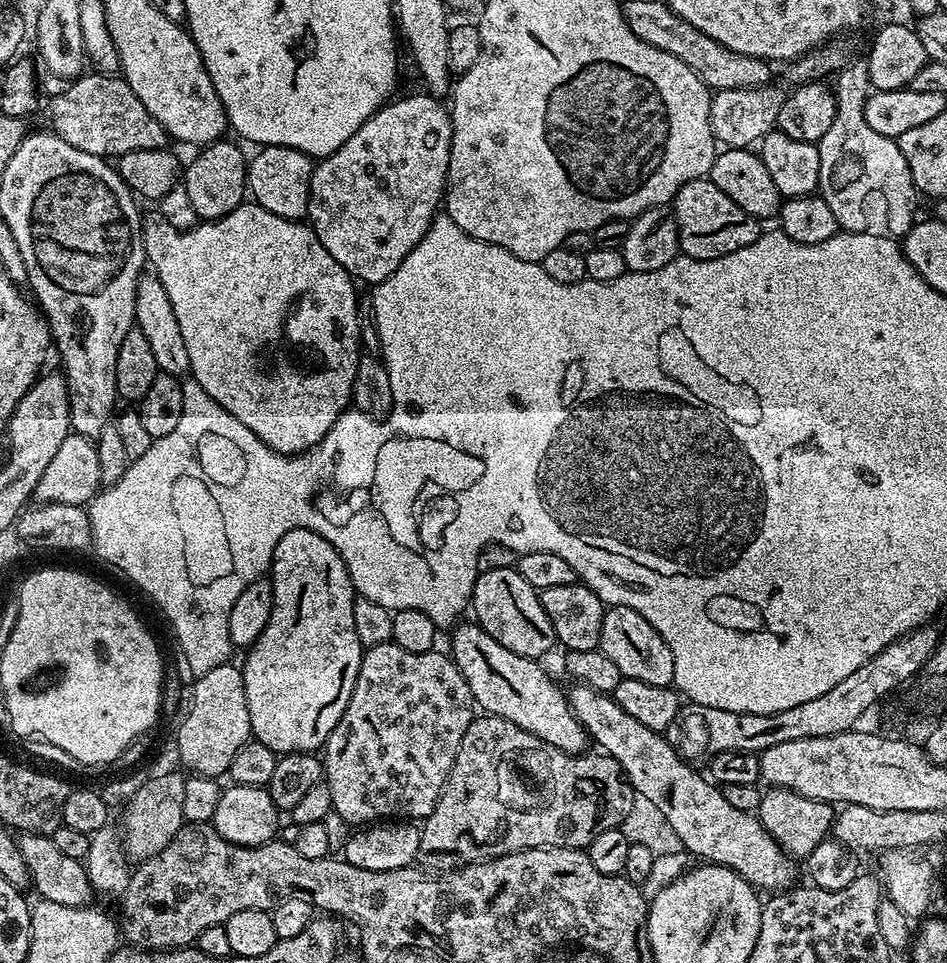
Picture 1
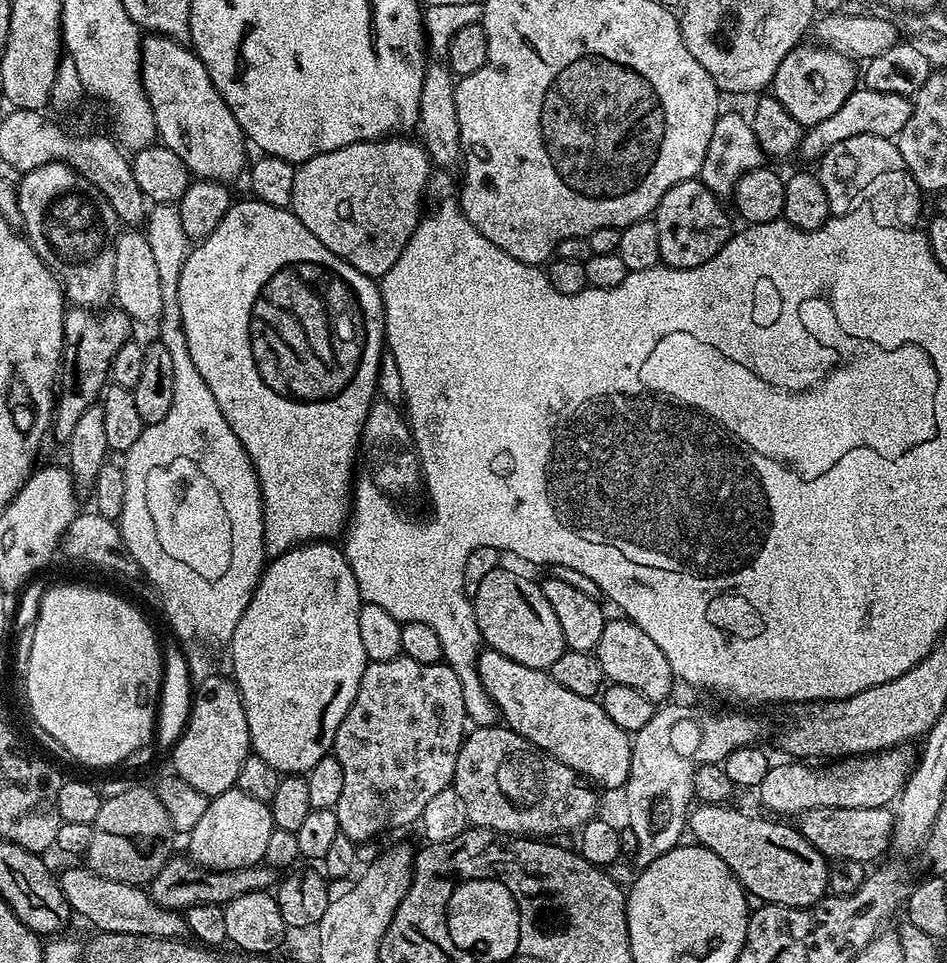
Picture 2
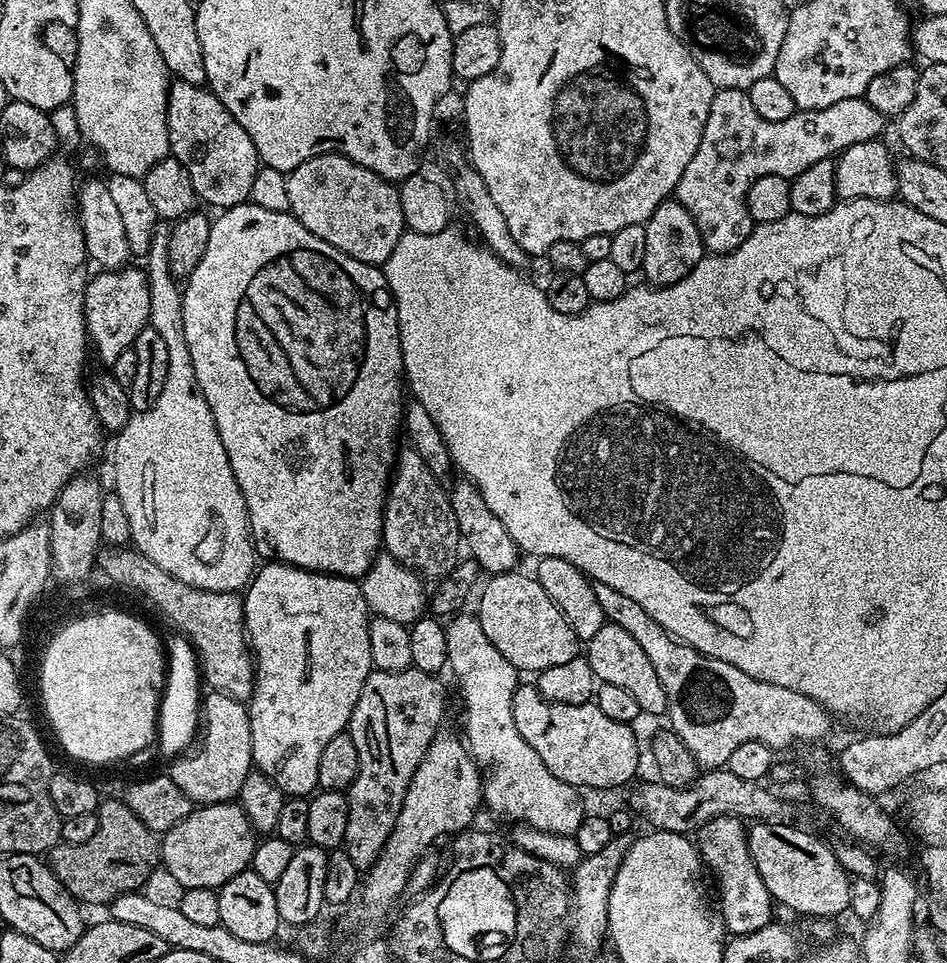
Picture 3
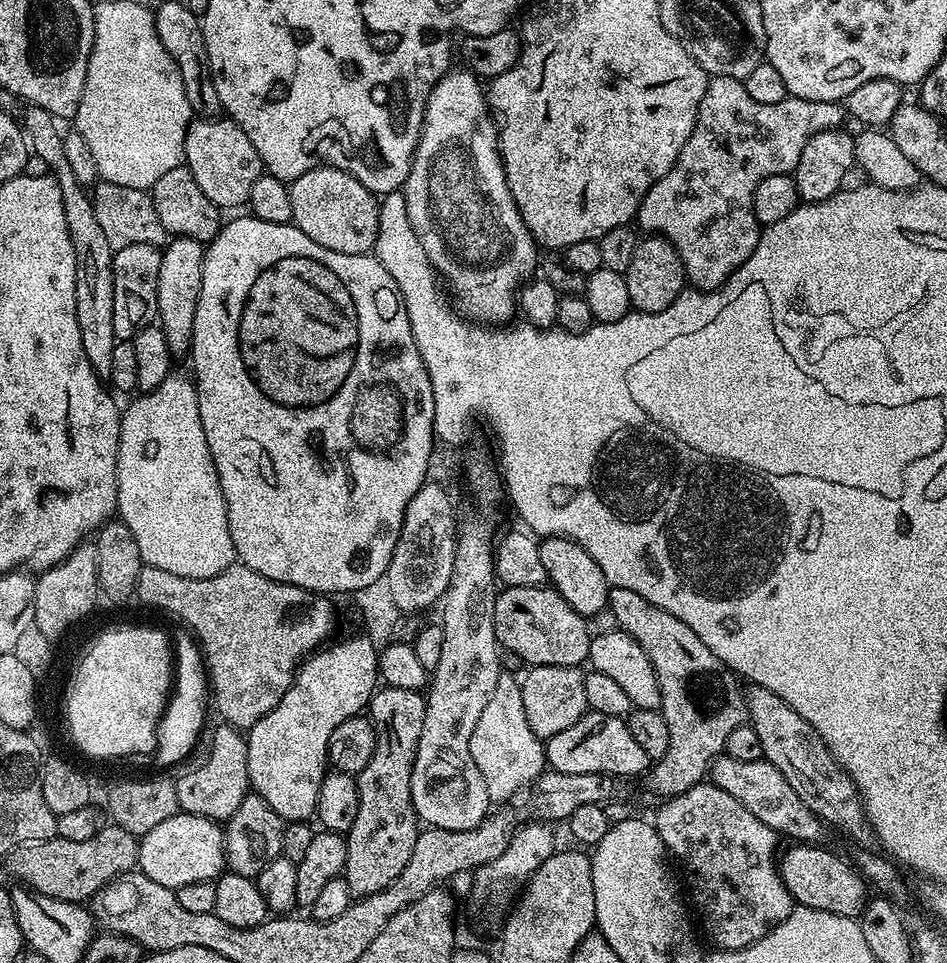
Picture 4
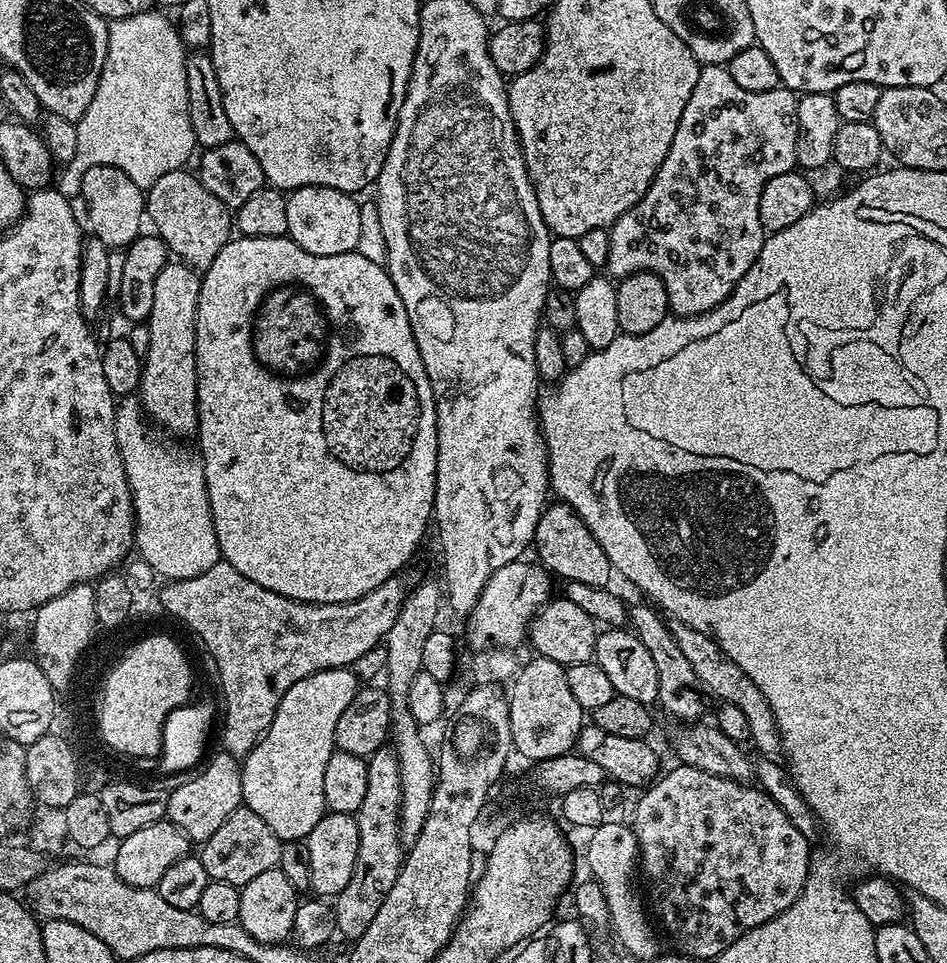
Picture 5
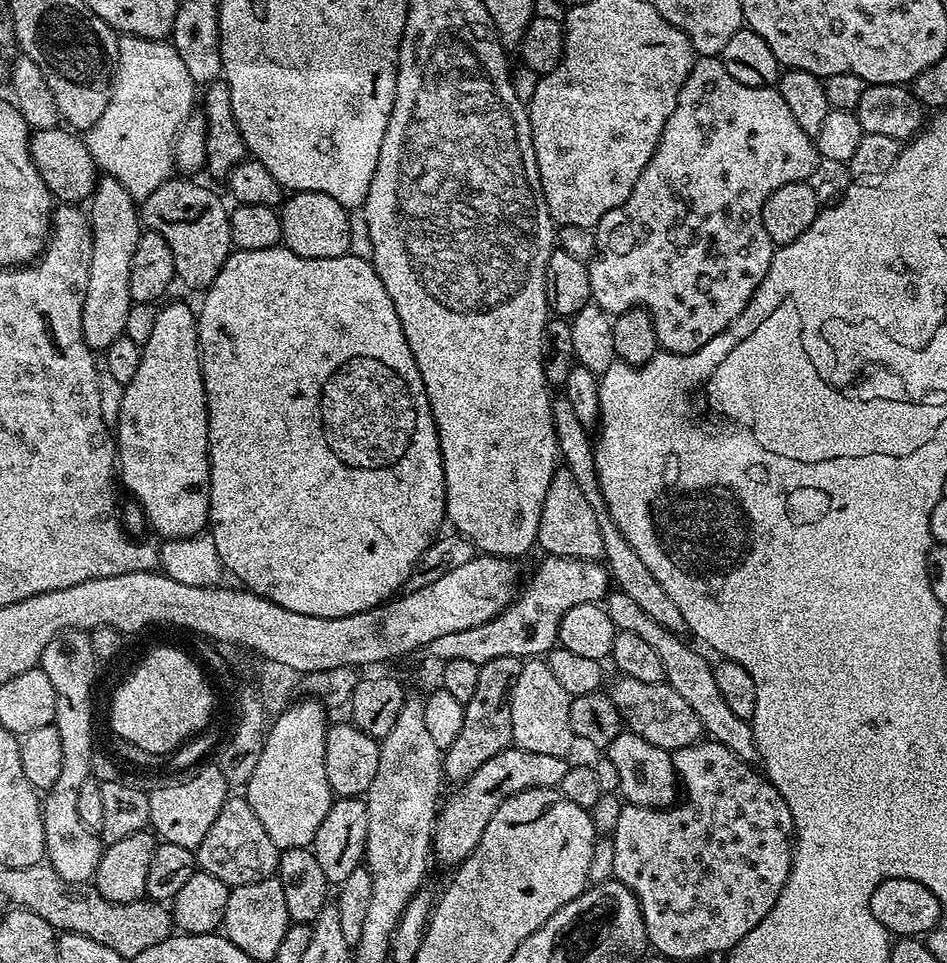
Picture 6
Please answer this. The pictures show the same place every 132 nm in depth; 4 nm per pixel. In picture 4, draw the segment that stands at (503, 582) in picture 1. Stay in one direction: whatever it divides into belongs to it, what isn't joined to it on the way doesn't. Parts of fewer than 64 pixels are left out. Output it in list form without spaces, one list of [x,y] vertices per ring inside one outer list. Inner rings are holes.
[[[518,586],[497,591],[494,602],[494,634],[501,649],[513,652],[528,666],[570,666],[575,668],[583,665],[588,658],[593,633],[588,632],[589,621],[573,610],[570,602],[562,598],[551,586]]]

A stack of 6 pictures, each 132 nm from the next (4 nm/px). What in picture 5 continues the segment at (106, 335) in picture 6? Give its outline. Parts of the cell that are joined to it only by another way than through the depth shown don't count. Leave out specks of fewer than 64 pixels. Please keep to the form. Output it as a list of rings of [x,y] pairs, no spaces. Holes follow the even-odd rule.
[[[90,166],[81,171],[80,192],[84,195],[84,204],[88,207],[86,224],[92,227],[91,235],[101,240],[109,250],[127,249],[129,244],[141,235],[143,224],[146,224],[145,193],[122,170],[114,166]]]

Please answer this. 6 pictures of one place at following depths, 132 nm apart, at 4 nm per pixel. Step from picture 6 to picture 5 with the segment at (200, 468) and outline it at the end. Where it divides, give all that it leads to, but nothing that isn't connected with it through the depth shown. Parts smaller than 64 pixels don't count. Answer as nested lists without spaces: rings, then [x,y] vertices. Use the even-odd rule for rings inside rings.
[[[169,262],[164,265],[162,274],[158,274],[158,278],[154,282],[154,310],[150,310],[147,318],[147,326],[150,330],[150,350],[146,350],[143,356],[144,369],[142,370],[142,378],[140,379],[140,386],[138,389],[138,399],[144,406],[144,413],[148,418],[160,428],[164,426],[168,430],[172,430],[173,435],[188,436],[197,431],[198,425],[196,422],[196,311],[198,310],[198,294],[200,293],[200,282],[202,276],[197,269],[190,267],[190,265],[183,262]]]

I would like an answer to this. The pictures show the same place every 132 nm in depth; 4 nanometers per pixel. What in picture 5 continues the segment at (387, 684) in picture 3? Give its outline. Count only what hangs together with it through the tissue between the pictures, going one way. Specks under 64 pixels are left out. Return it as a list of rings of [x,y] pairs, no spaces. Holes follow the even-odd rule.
[[[385,746],[367,757],[367,762],[366,798],[354,814],[358,822],[358,862],[354,862],[354,874],[350,874],[346,890],[334,898],[336,930],[348,942],[354,942],[366,934],[386,894],[390,894],[390,886],[394,886],[394,878],[398,878],[406,855],[405,845],[400,839],[402,786],[396,753],[391,747]]]

